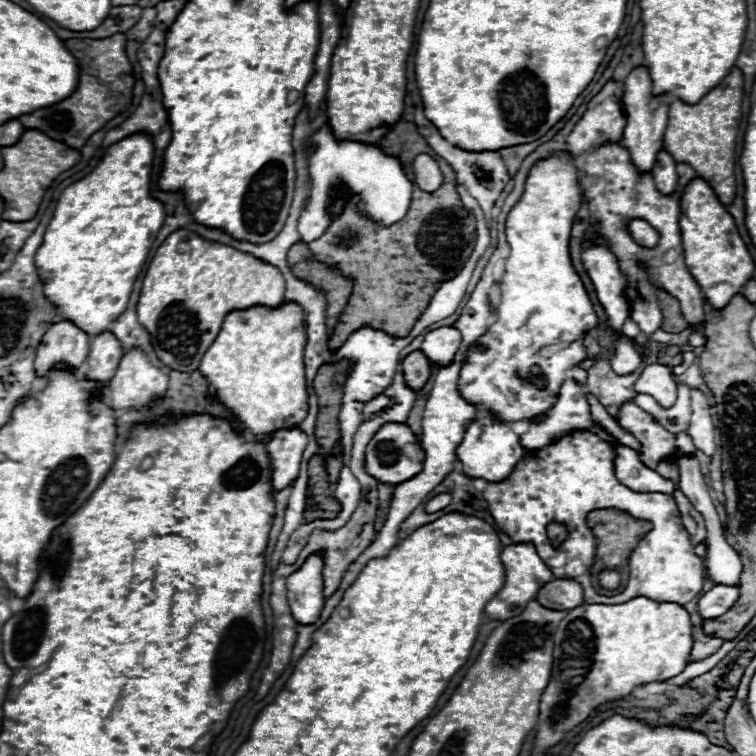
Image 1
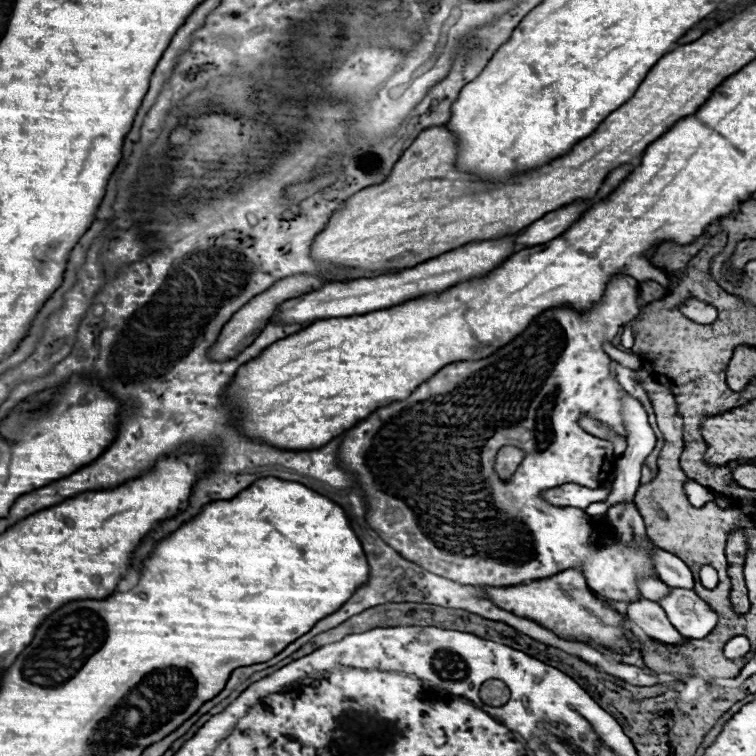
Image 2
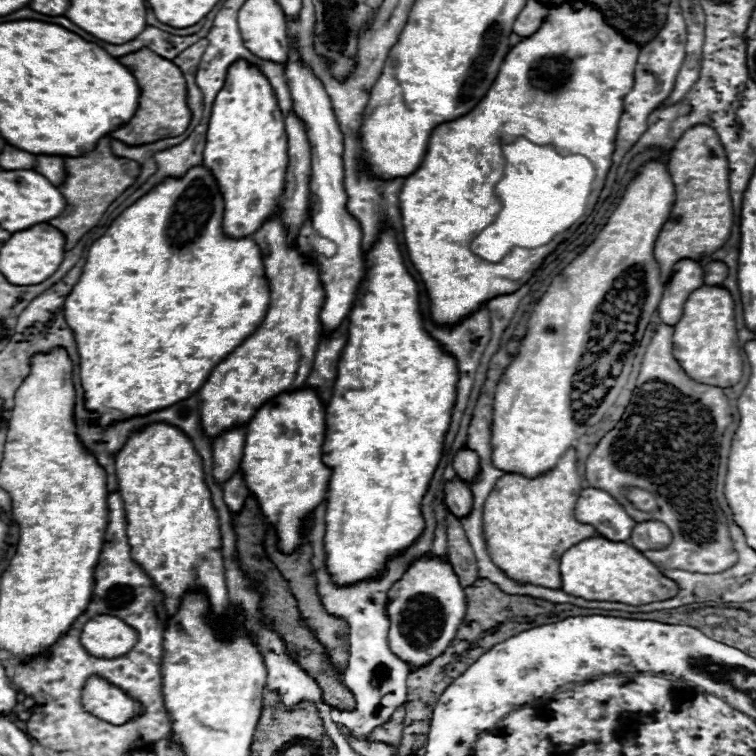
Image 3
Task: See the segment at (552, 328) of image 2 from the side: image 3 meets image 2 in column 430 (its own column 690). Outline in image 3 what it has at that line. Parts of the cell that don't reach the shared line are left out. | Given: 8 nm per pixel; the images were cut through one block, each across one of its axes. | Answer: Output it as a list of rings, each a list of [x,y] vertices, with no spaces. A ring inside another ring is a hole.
[[[660,324],[652,336],[622,420],[586,458],[586,480],[588,486],[610,492],[632,520],[660,520],[672,530],[670,546],[660,552],[644,552],[660,570],[718,574],[738,560],[726,528],[726,516],[716,500],[718,450],[722,434],[732,422],[732,410],[722,388],[696,382],[680,368],[672,356],[672,332],[674,328],[668,324]],[[624,486],[638,486],[658,494],[658,510],[636,510],[620,494]]]

